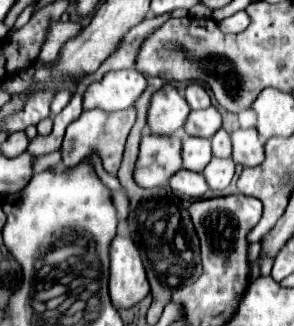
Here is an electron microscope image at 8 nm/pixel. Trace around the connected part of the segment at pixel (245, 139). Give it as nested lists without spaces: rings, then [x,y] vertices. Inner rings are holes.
[[[256,128],[232,132],[232,160],[240,166],[260,166],[264,162],[264,146]]]

